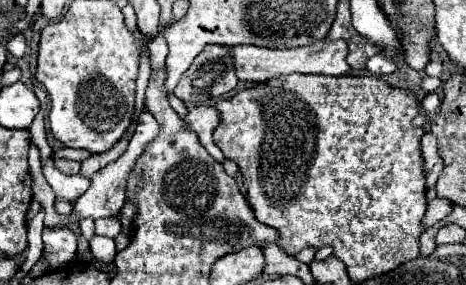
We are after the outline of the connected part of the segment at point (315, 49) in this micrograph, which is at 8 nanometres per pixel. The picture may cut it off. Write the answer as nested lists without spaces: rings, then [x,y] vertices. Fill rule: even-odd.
[[[318,41],[310,43],[306,47],[294,47],[294,49],[266,49],[266,47],[254,47],[254,45],[240,45],[240,47],[230,47],[232,57],[234,57],[234,67],[238,73],[240,81],[250,81],[250,83],[266,83],[270,77],[280,77],[280,75],[290,75],[290,73],[320,73],[320,75],[344,75],[350,71],[346,63],[348,47],[346,43],[340,41]]]

